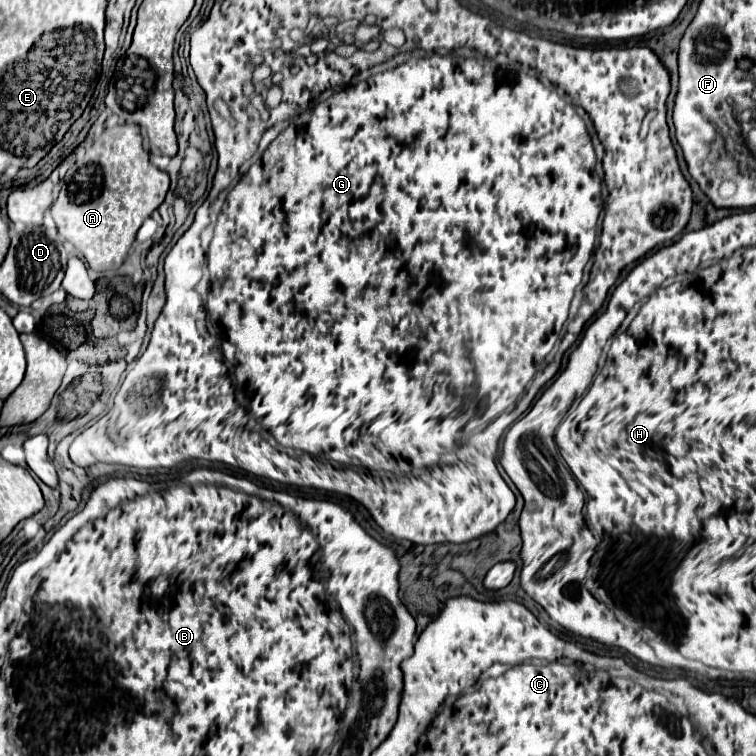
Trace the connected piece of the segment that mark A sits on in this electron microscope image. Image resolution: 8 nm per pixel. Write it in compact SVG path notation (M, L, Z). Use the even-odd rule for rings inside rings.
M117 125L111 129L105 129L99 141L95 141L85 151L85 155L77 159L73 167L67 171L59 197L51 205L51 215L57 223L59 233L83 253L91 269L95 271L119 269L127 257L131 243L135 241L137 229L163 203L167 189L169 189L169 175L165 171L159 171L151 163L149 153L143 149L143 137L141 137L139 127L137 125Z

